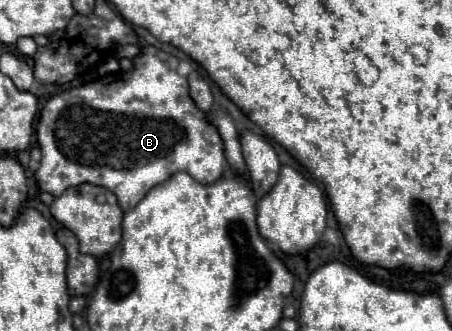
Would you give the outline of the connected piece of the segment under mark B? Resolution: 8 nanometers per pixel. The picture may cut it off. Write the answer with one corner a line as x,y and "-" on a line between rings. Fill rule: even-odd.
146,46
142,56
134,60
134,70
116,72
112,78
98,78
88,84
62,90
54,94
42,108
36,126
38,146
42,150
42,162
36,170
38,186
60,196
66,188
84,182
104,186
118,196
118,204
124,212
134,208
146,192
166,182
174,172
188,172
202,184
212,184
224,174
224,148
222,140
212,124
208,124
206,113
202,112
188,92
188,80
176,72
178,58
168,52

